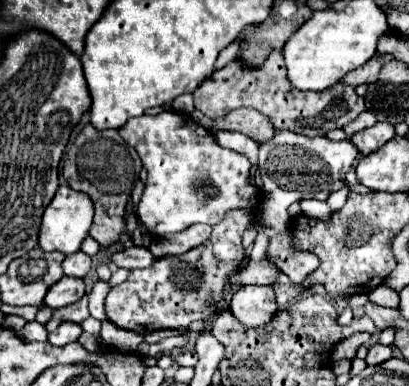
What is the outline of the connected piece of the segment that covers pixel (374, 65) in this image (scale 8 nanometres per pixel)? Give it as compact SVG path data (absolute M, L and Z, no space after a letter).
M377 54L377 56L373 56L365 66L361 66L361 68L357 68L357 70L353 70L353 72L349 72L341 82L343 84L349 84L349 86L359 86L359 84L373 84L373 82L377 82L377 74L379 74L379 70L381 70L381 66L385 64L385 62L389 62L391 60L391 56L387 56L387 54Z

